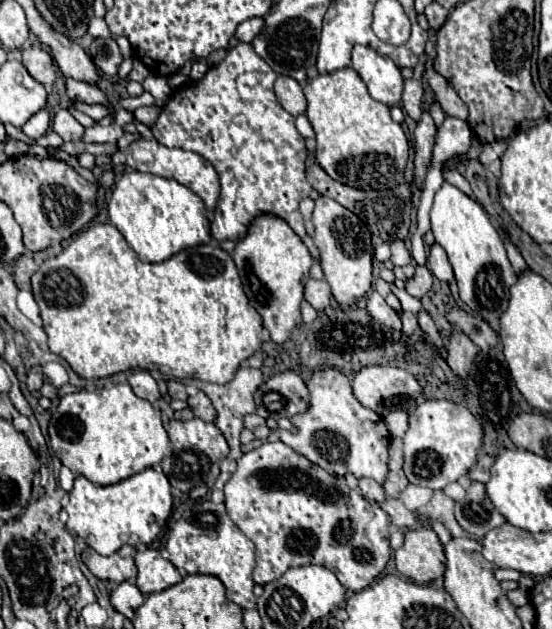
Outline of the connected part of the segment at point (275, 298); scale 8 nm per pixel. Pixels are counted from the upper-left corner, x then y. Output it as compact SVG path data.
M261 215L249 227L247 237L239 239L233 251L233 261L243 281L243 291L251 307L261 315L263 327L269 331L271 341L277 345L285 343L291 331L297 327L297 319L301 319L303 287L313 265L307 247L283 219Z

